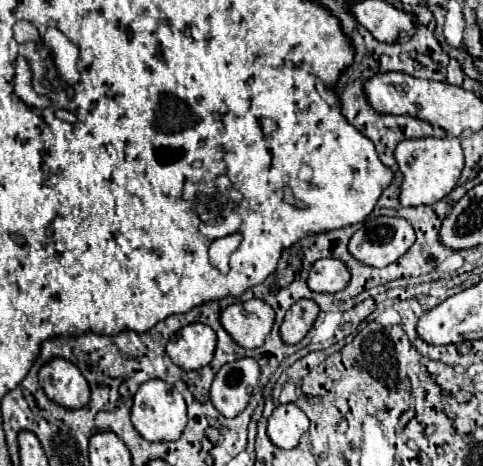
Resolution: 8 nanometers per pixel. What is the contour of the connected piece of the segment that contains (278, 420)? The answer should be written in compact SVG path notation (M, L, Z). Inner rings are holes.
M286 403L278 405L268 419L268 437L280 449L294 449L308 427L308 417L294 403Z

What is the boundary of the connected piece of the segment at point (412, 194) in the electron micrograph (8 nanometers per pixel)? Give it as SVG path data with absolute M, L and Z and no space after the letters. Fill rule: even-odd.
M446 135L444 139L426 137L426 139L400 141L394 155L400 165L400 171L404 173L404 181L400 189L400 203L404 207L432 205L440 201L458 185L460 173L464 169L464 153L460 141L452 135Z

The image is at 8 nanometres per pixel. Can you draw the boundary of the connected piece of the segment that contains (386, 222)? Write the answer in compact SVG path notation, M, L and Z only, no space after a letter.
M374 217L352 235L348 251L364 265L386 267L398 261L416 241L412 225L402 217Z

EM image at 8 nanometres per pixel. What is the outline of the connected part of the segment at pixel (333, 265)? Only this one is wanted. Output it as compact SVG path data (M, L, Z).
M318 259L308 275L308 287L316 293L338 293L350 283L350 271L340 259Z

